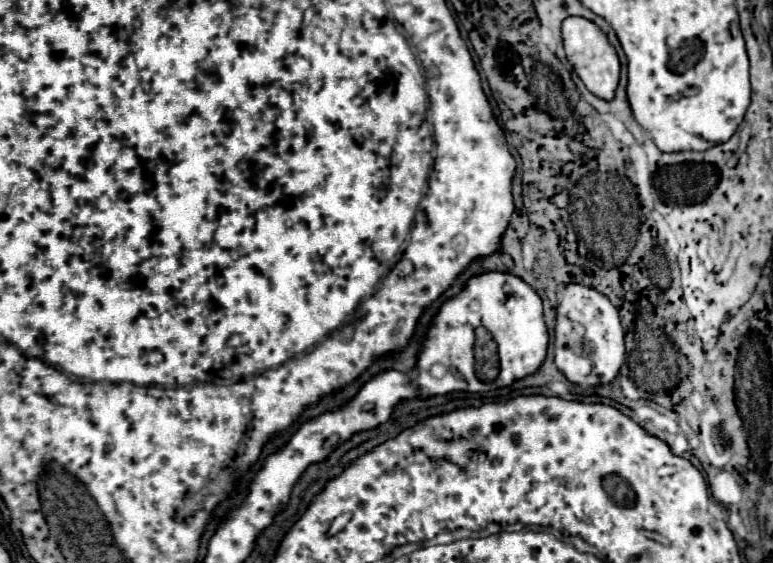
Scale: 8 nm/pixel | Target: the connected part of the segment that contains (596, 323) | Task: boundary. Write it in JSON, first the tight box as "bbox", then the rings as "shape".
{"bbox":[555,284,625,388],"shape":[[[581,284],[565,286],[555,326],[555,364],[565,378],[583,388],[597,388],[617,378],[625,362],[625,332],[617,308],[607,296]]]}

